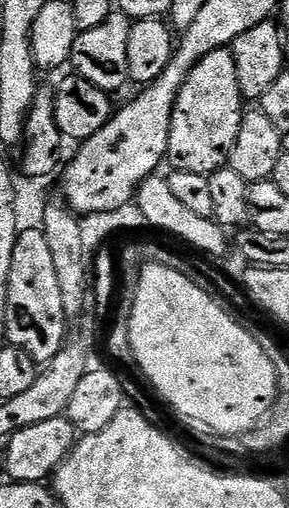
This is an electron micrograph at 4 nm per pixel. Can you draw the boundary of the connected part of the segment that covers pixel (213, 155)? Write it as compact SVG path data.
M229 48L210 52L188 72L188 80L176 96L168 140L168 162L174 170L215 174L229 163L232 144L240 136L244 99L236 80L236 60Z

